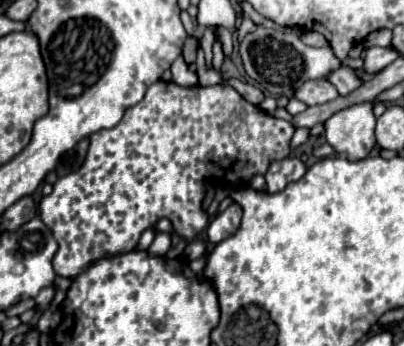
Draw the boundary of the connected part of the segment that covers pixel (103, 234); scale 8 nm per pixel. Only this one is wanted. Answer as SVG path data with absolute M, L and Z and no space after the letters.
M172 81L150 85L144 99L130 107L116 127L90 135L90 147L82 167L60 177L54 191L40 201L40 219L52 229L58 241L58 253L54 257L56 273L72 279L104 257L132 251L142 231L152 228L162 217L172 221L176 235L188 243L194 241L210 221L200 207L207 181L224 181L235 187L248 185L252 175L264 175L272 161L288 157L292 133L294 129L288 121L268 117L258 105L238 95L234 87L212 85L186 89Z

